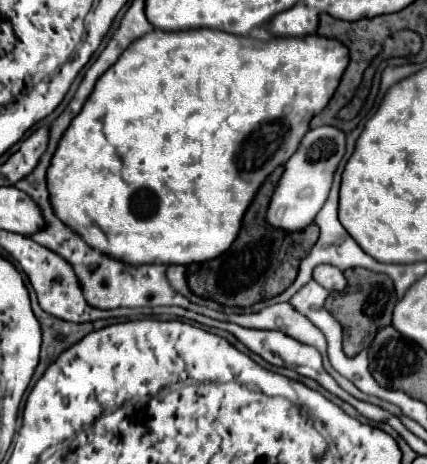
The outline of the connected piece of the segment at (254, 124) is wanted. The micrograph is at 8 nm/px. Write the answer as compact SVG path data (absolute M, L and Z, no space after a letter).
M152 30L148 32L146 36L134 40L134 44L130 44L130 48L126 48L126 52L122 52L122 56L118 58L118 62L114 66L110 66L96 82L94 90L92 90L92 96L86 100L86 104L82 106L82 110L78 112L78 116L70 122L70 126L66 128L62 140L58 142L58 148L52 156L52 162L50 162L50 168L46 172L46 186L50 188L50 202L54 204L54 214L60 218L60 220L66 220L66 224L70 224L70 228L74 228L74 232L80 232L82 240L86 240L86 244L90 244L92 248L98 248L98 252L106 252L106 256L114 256L114 260L122 260L124 264L134 264L134 266L142 266L142 264L164 264L164 266L170 266L170 264L194 264L194 262L208 262L208 260L214 260L218 258L222 252L226 252L230 248L230 244L234 242L234 236L238 234L238 228L240 228L240 222L242 222L242 216L246 212L246 208L250 206L256 190L260 188L260 184L264 182L264 178L268 174L274 172L276 166L284 164L292 154L294 150L298 148L302 136L308 132L308 122L324 110L324 106L328 104L328 100L332 98L338 82L340 82L340 76L342 72L346 70L348 66L348 48L344 44L340 44L338 40L330 40L330 38L322 38L322 36L304 36L304 38L270 38L268 42L262 42L262 40L252 40L252 38L246 38L246 36L234 36L234 34L228 34L228 32L220 32L220 30L186 30L186 32L162 32L162 30Z

